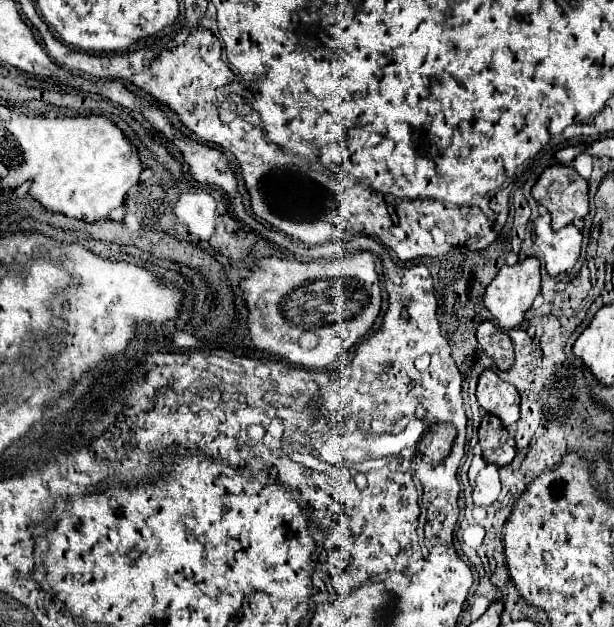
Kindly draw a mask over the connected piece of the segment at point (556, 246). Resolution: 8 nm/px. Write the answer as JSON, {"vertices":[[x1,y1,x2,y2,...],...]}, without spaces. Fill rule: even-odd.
{"vertices":[[544,214,534,220,534,244,544,256,548,274,560,276,578,262,582,254,582,232,574,224,552,230,550,214]]}

